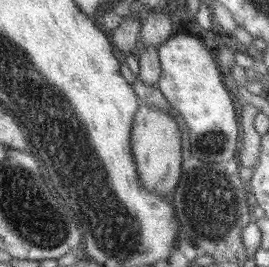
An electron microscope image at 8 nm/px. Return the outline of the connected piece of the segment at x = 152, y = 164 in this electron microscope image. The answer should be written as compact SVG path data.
M142 105L133 125L133 153L140 182L154 194L174 199L183 174L183 132L178 121L162 109Z

